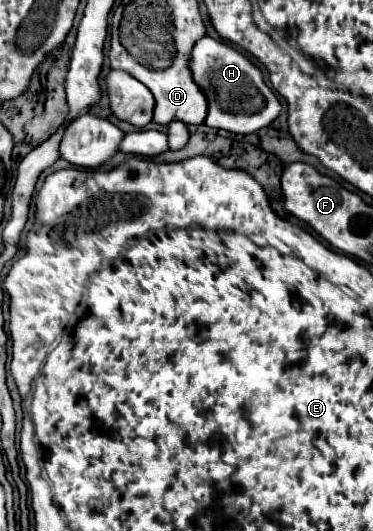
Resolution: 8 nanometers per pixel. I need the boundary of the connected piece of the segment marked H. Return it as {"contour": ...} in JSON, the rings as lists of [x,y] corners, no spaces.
{"contour":[[[205,36],[195,44],[189,68],[209,100],[209,114],[205,120],[207,126],[233,134],[251,134],[269,126],[281,114],[281,102],[265,84],[261,68],[235,46]]]}

